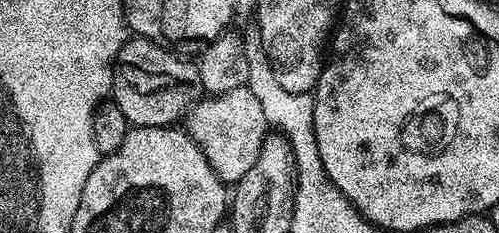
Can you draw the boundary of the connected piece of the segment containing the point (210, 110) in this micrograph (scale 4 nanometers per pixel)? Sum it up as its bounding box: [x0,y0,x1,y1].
[185,86,269,184]

